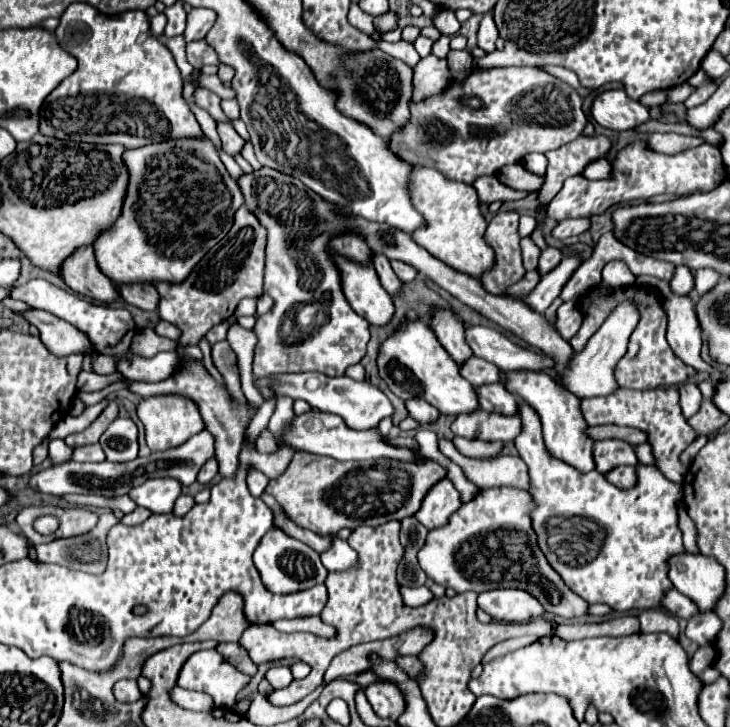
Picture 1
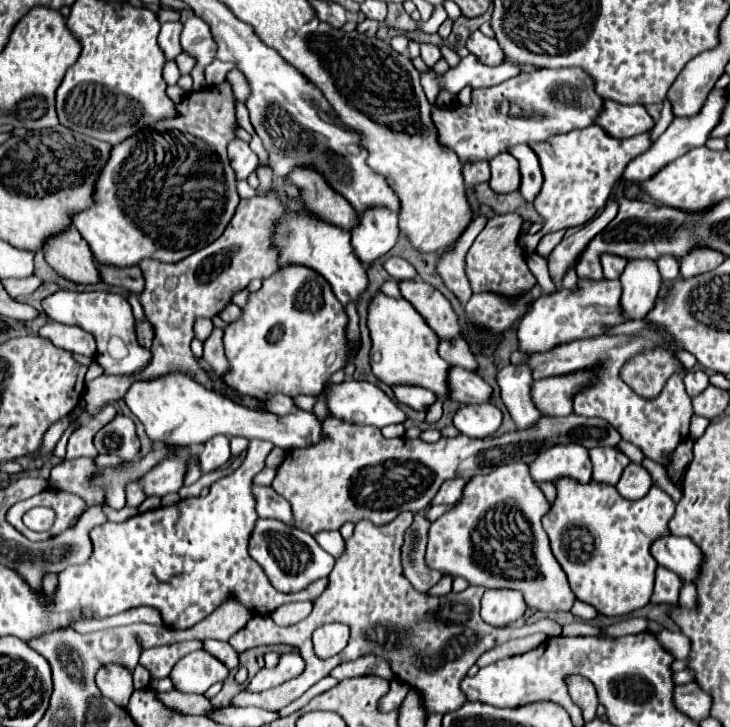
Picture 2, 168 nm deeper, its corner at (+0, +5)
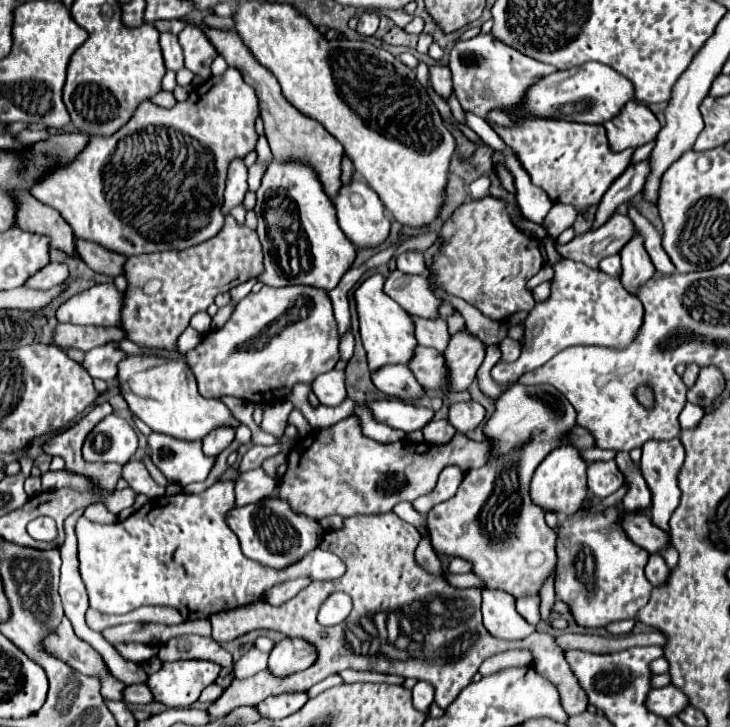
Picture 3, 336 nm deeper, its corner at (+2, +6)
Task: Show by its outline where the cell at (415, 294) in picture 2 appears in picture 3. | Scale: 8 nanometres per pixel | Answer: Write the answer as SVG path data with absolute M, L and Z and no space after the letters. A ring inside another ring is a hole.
M395 270L385 282L385 294L391 296L411 316L431 320L439 318L441 300L435 296L425 276L407 276Z

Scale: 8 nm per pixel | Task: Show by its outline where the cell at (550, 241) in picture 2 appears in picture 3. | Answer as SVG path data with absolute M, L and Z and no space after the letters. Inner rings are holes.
M553 204L553 208L547 212L547 216L543 220L543 228L555 240L563 230L573 226L575 218L577 218L577 214L575 214L575 210L571 210L571 206L555 206Z

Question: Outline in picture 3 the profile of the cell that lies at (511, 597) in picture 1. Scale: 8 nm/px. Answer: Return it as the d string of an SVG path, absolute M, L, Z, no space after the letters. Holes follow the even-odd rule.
M483 590L483 624L503 640L519 640L535 632L535 626L527 624L517 612L515 596L503 590Z

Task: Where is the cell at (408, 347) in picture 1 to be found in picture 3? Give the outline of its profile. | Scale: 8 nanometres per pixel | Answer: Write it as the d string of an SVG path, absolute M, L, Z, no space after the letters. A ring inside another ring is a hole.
M381 274L369 276L357 290L355 290L355 302L357 302L357 314L359 314L359 334L367 352L369 368L371 372L377 372L383 366L389 364L409 364L415 356L417 338L415 338L415 324L413 318L383 292L385 278Z

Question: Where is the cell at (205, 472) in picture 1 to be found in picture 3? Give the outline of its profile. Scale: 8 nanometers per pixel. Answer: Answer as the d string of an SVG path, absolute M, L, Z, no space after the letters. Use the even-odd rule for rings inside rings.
M213 430L211 434L207 434L207 438L203 438L205 456L217 458L225 448L229 448L233 438L235 438L235 430Z

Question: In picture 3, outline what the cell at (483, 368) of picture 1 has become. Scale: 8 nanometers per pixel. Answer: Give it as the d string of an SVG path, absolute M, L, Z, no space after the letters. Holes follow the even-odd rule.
M413 318L415 320L415 336L421 346L435 348L437 352L445 352L451 336L447 330L447 322L443 318L439 320L423 320L423 318Z

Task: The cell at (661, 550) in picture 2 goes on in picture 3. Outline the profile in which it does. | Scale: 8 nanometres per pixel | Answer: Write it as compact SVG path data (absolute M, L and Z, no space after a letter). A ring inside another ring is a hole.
M633 514L623 520L623 528L627 536L645 548L649 554L659 554L663 548L671 546L671 536L655 526L647 514Z

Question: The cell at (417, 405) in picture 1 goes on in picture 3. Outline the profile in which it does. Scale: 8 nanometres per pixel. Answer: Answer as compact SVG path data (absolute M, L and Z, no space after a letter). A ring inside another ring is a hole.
M385 366L383 370L373 372L371 378L373 378L373 384L389 396L395 396L401 400L415 400L425 396L423 386L417 382L417 378L411 374L407 366Z

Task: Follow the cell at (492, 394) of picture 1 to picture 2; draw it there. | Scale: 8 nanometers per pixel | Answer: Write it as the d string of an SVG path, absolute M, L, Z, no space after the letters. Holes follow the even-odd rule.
M449 367L449 399L465 405L485 403L491 397L491 387L475 373L463 367Z

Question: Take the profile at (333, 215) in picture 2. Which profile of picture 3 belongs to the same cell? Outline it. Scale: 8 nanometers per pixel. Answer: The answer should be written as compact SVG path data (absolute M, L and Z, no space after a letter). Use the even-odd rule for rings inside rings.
M205 28L205 32L207 32L207 38L211 40L211 44L217 48L217 52L227 60L227 64L237 68L241 72L241 76L245 78L245 82L249 86L253 86L253 90L257 92L259 110L261 110L261 116L265 122L265 136L267 136L271 152L273 152L273 160L275 162L299 162L299 164L313 168L315 174L319 176L319 182L323 184L325 194L333 200L341 188L343 146L331 134L327 134L327 130L319 122L315 122L309 116L305 116L303 112L299 112L283 96L277 78L263 64L257 62L257 58L247 50L247 46L243 46L243 40L239 38L237 32L209 30L209 28Z

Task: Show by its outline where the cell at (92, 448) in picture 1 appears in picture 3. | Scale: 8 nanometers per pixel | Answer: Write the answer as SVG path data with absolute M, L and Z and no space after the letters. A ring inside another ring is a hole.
M129 460L127 464L123 464L121 478L127 480L135 492L145 494L147 498L161 498L165 494L165 488L161 488L153 482L153 478L149 476L149 472L141 460Z

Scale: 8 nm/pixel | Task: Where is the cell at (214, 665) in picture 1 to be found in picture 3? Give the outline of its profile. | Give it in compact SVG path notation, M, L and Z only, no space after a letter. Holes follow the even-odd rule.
M175 660L165 662L157 674L151 674L147 680L147 686L151 686L151 692L155 694L155 700L169 706L169 708L187 708L193 702L197 702L203 688L215 682L221 666L213 664L209 660Z

